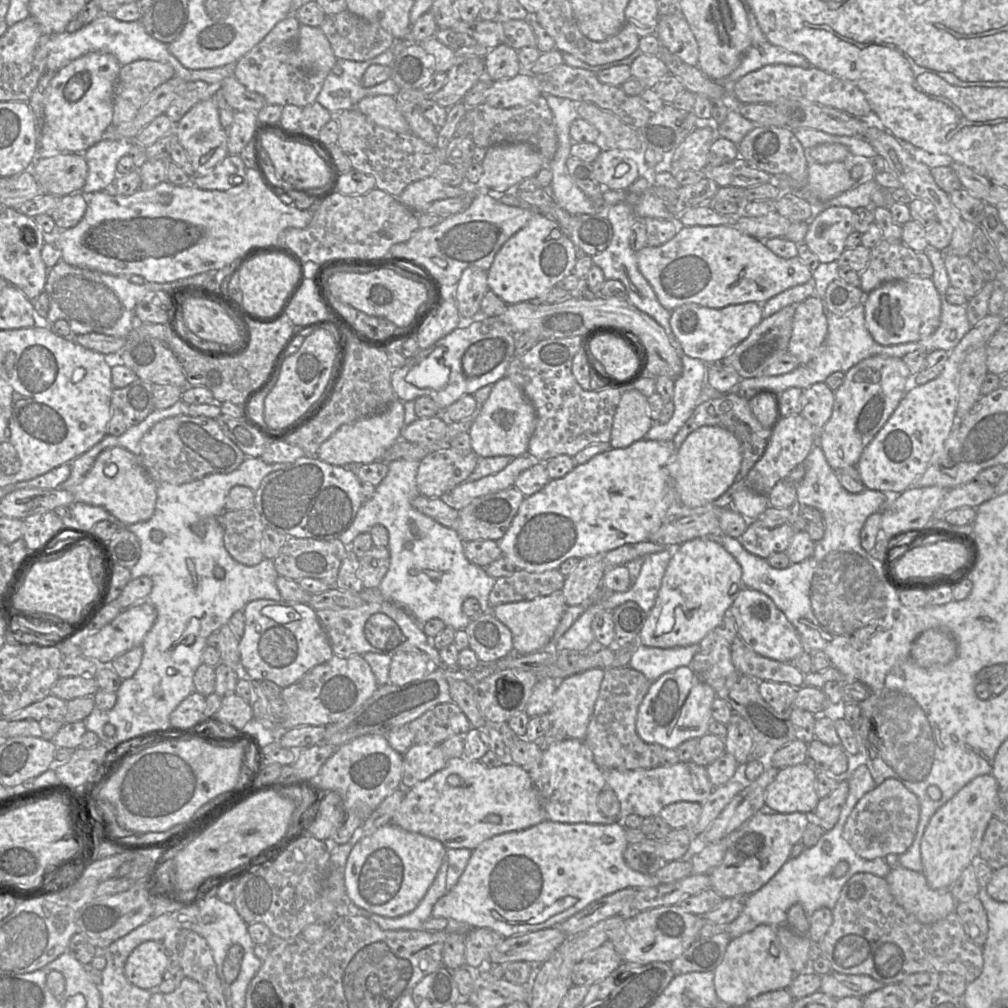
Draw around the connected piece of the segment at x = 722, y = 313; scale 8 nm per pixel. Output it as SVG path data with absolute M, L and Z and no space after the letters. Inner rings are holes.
M746 302L723 308L708 308L690 303L671 311L670 326L684 353L706 364L721 362L740 342L748 337L762 317L762 304Z

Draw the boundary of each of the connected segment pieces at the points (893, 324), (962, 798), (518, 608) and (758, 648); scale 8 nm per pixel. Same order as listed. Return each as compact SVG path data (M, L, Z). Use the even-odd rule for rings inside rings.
M909 277L880 285L865 295L866 327L880 345L915 342L930 336L938 328L941 297L932 278Z
M992 774L978 776L965 785L931 817L921 840L922 873L931 888L950 889L963 870L978 859L983 836L990 820L994 817L993 812L998 791L998 782Z
M557 590L550 595L539 596L532 600L500 604L492 609L492 613L510 629L513 653L526 655L541 651L547 646L567 607L562 591Z
M743 588L729 612L735 619L738 636L757 654L782 663L789 663L805 651L795 627L766 594Z

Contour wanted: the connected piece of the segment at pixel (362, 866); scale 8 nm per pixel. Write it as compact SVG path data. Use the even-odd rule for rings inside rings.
M387 824L374 833L357 838L344 868L347 901L383 917L400 917L413 911L425 896L446 856L447 848L438 840Z

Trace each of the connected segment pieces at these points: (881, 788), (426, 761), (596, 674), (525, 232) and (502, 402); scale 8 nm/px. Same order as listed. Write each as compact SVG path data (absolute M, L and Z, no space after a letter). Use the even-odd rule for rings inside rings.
M888 778L857 802L843 827L843 838L858 856L867 860L889 854L900 856L913 843L919 815L917 796L897 779Z
M414 743L403 754L401 787L410 789L437 771L448 762L440 745Z
M592 668L558 680L558 687L553 694L553 704L548 715L551 725L563 729L568 738L585 740L604 672L602 668Z
M534 213L527 225L507 240L495 255L487 271L487 283L506 304L535 300L568 275L577 261L577 247L560 225L540 213Z
M508 377L493 384L488 399L479 406L468 433L472 451L478 457L528 454L528 445L537 424L536 411L522 390Z

